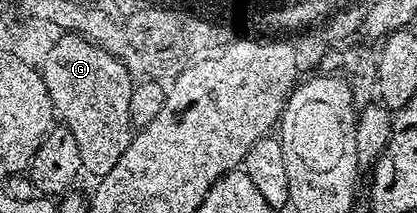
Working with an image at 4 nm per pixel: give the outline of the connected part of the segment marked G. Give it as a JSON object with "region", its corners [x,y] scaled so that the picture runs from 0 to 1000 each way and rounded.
{"region":[[[149,160],[101,305],[110,423],[132,540],[187,667],[192,784],[221,836],[264,817],[283,742],[302,723],[321,606],[312,573],[312,441],[321,357],[302,305],[240,207],[189,160]]]}

